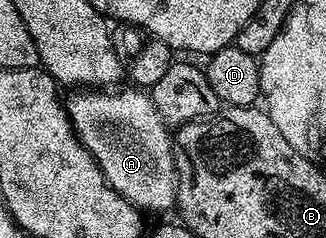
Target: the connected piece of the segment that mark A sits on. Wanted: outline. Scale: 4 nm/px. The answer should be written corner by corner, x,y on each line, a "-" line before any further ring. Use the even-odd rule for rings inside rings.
79,88
74,91
75,94
70,99
66,99
65,105
67,115
71,121
71,126
75,129
75,134
79,137
79,142
93,156
93,160
101,168
101,172
105,176
105,180
113,187
121,196
125,196
125,200
129,200
138,206
140,211
148,212
147,210
171,210
174,211
177,206
179,196
179,179
175,172
175,151
173,149
173,134
166,122
163,121
161,112
157,112
157,108
153,104
150,93
144,92
139,88
127,88
131,90
119,90
123,88
115,88
108,92
103,88

